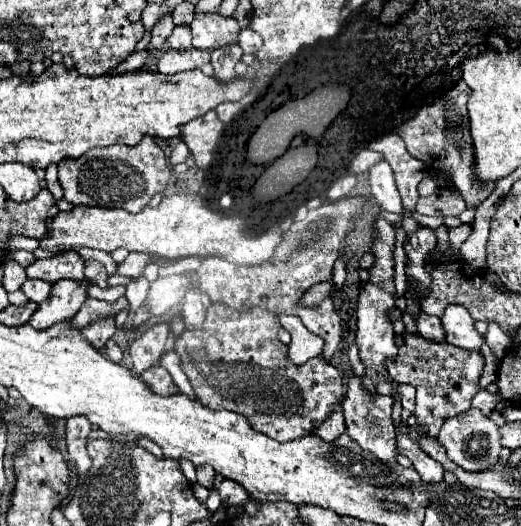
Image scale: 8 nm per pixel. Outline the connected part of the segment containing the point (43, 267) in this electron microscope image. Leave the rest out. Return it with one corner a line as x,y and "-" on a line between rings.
71,250
71,252
55,254
45,260
35,260
33,264
29,264
25,268
25,274
27,274
27,278
39,278
39,280
45,280
51,284
61,278
81,282
85,278
83,266
85,266
83,258
75,250

